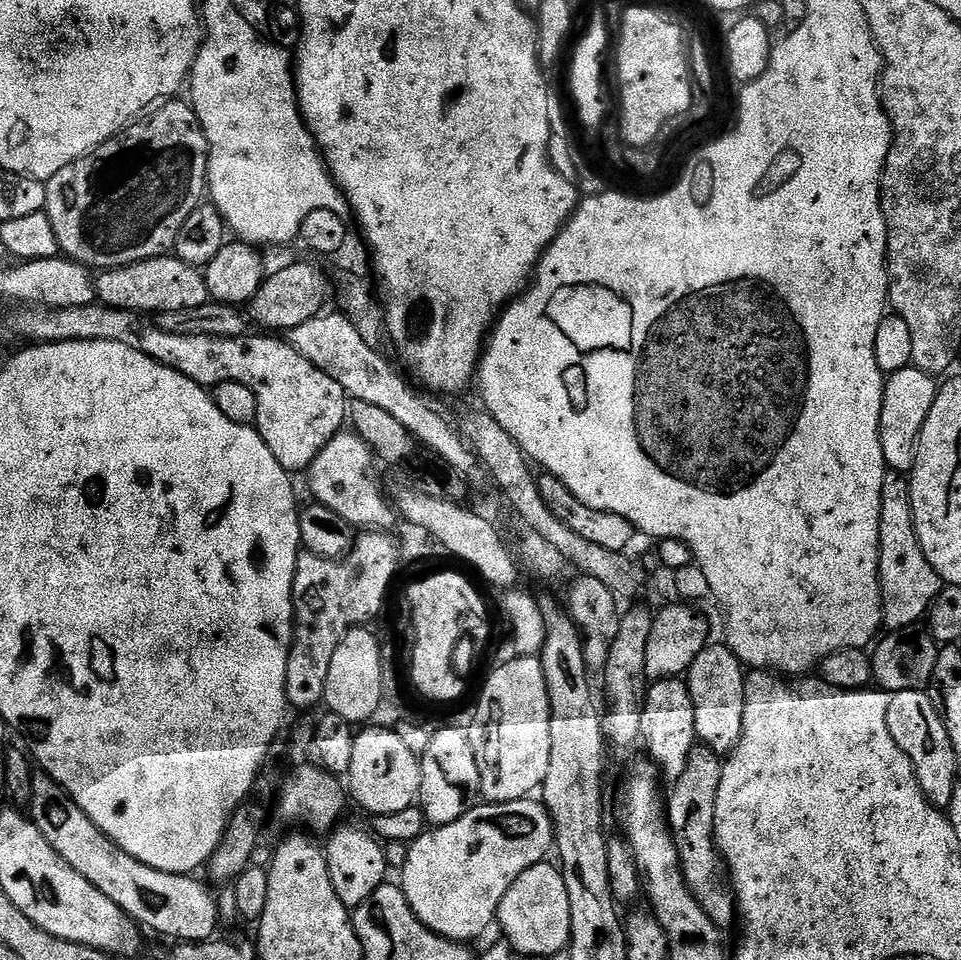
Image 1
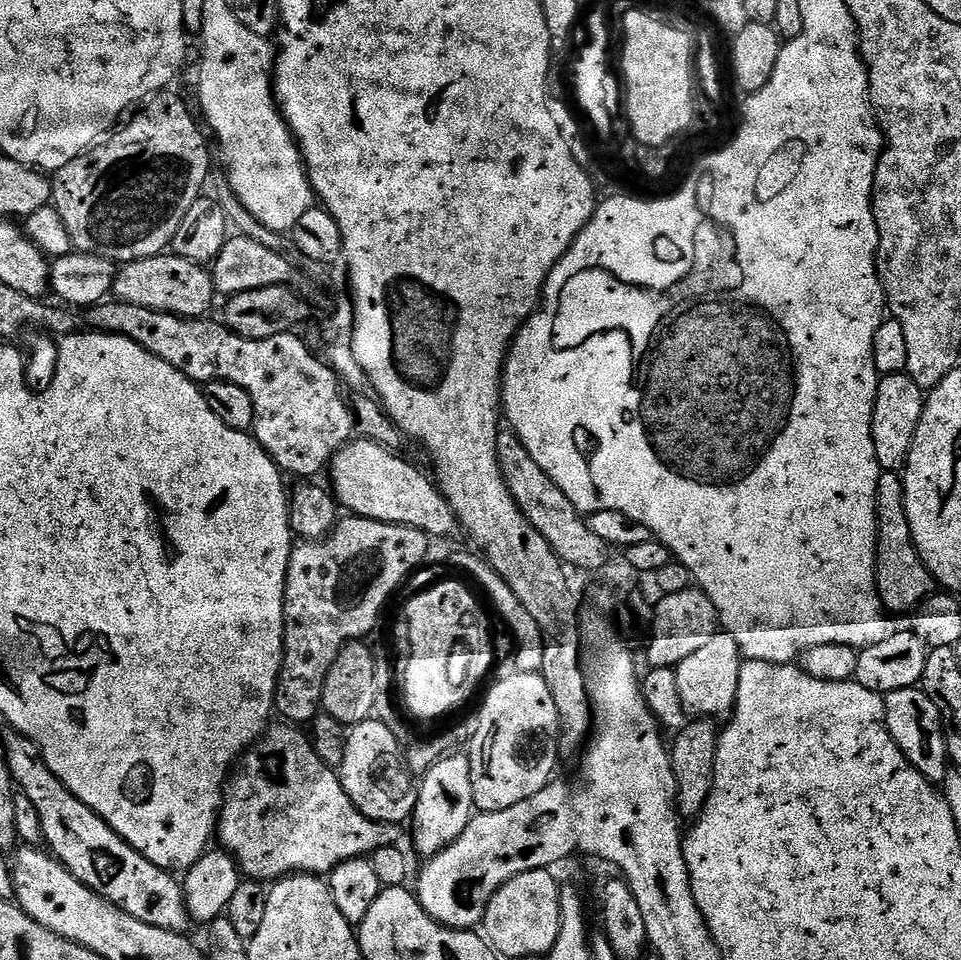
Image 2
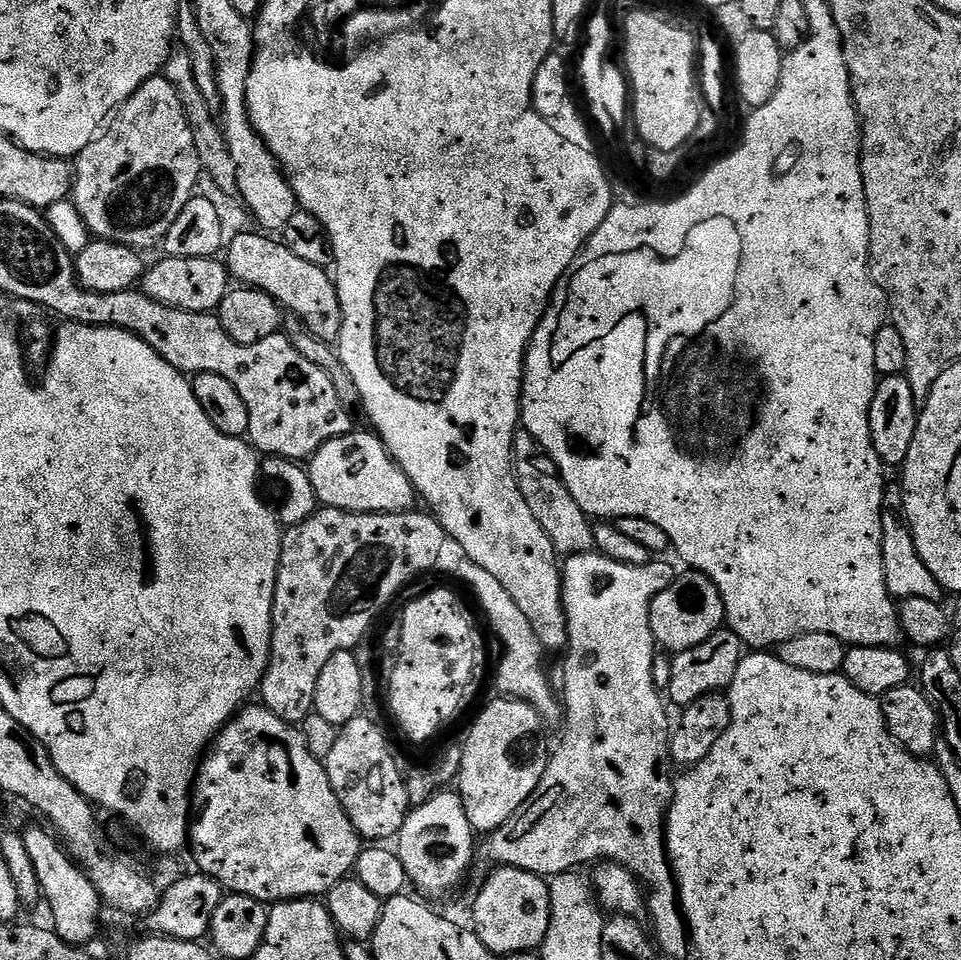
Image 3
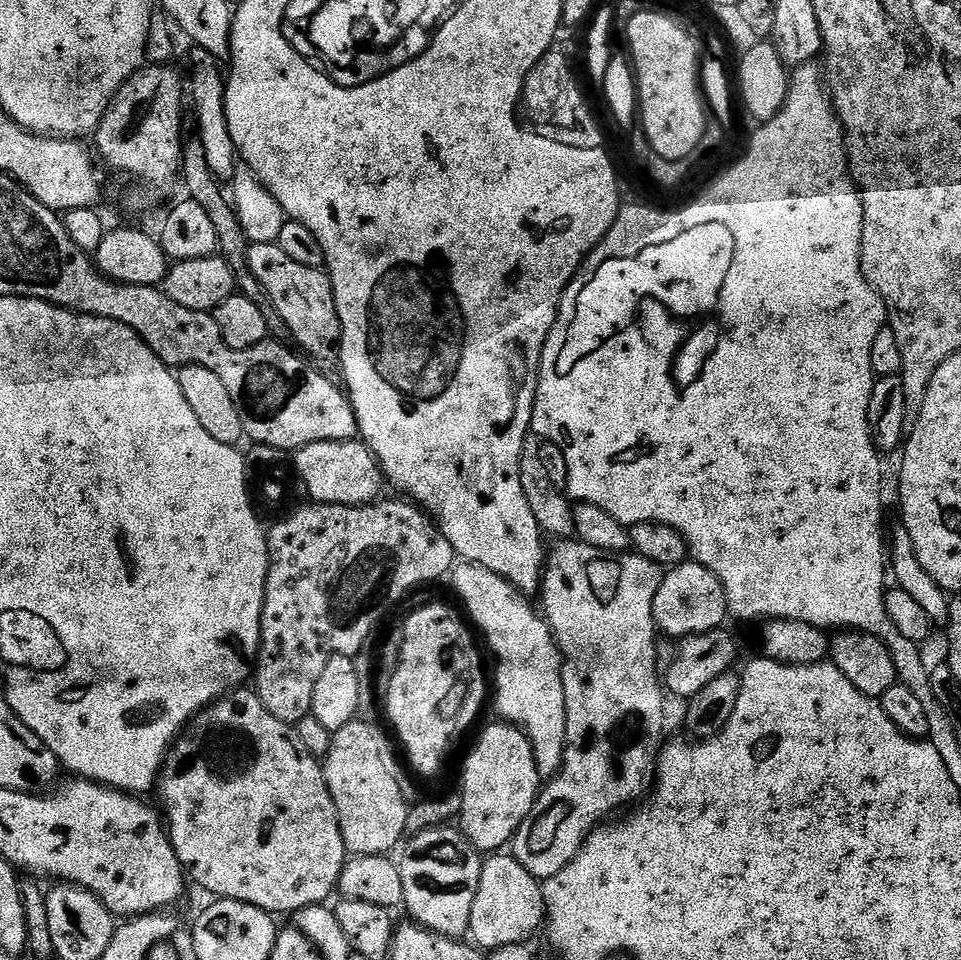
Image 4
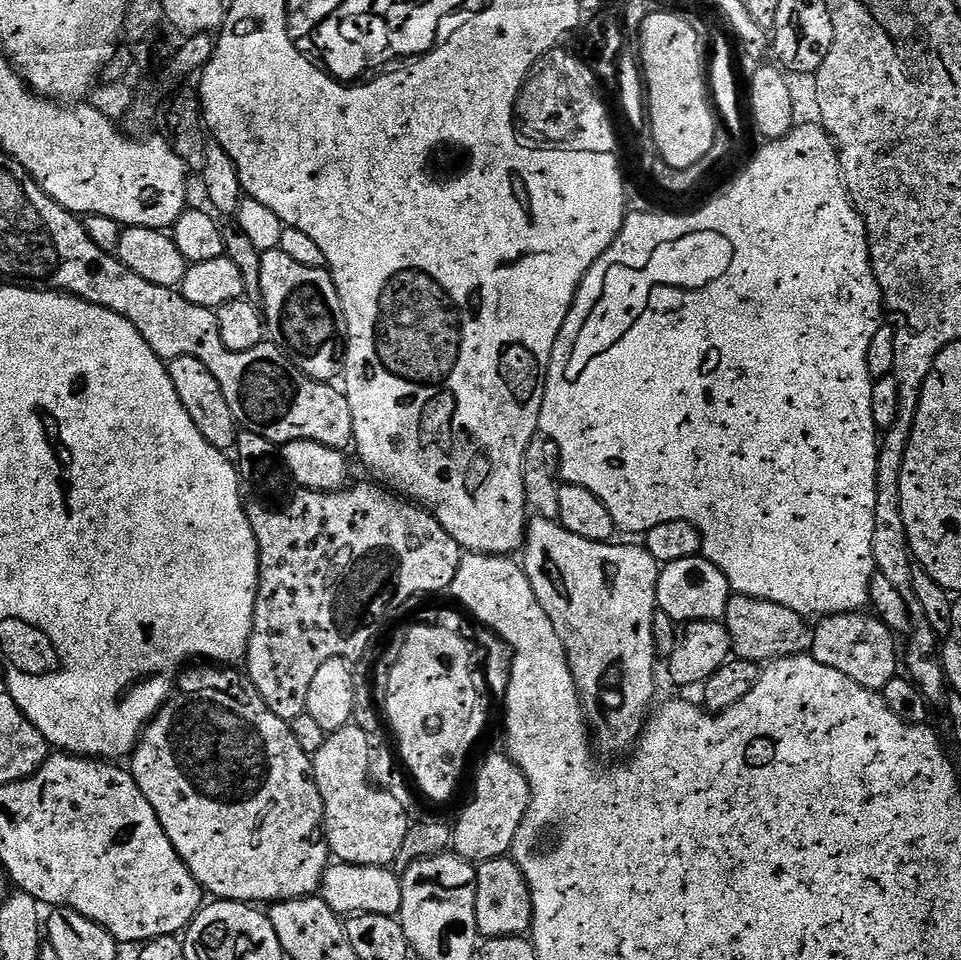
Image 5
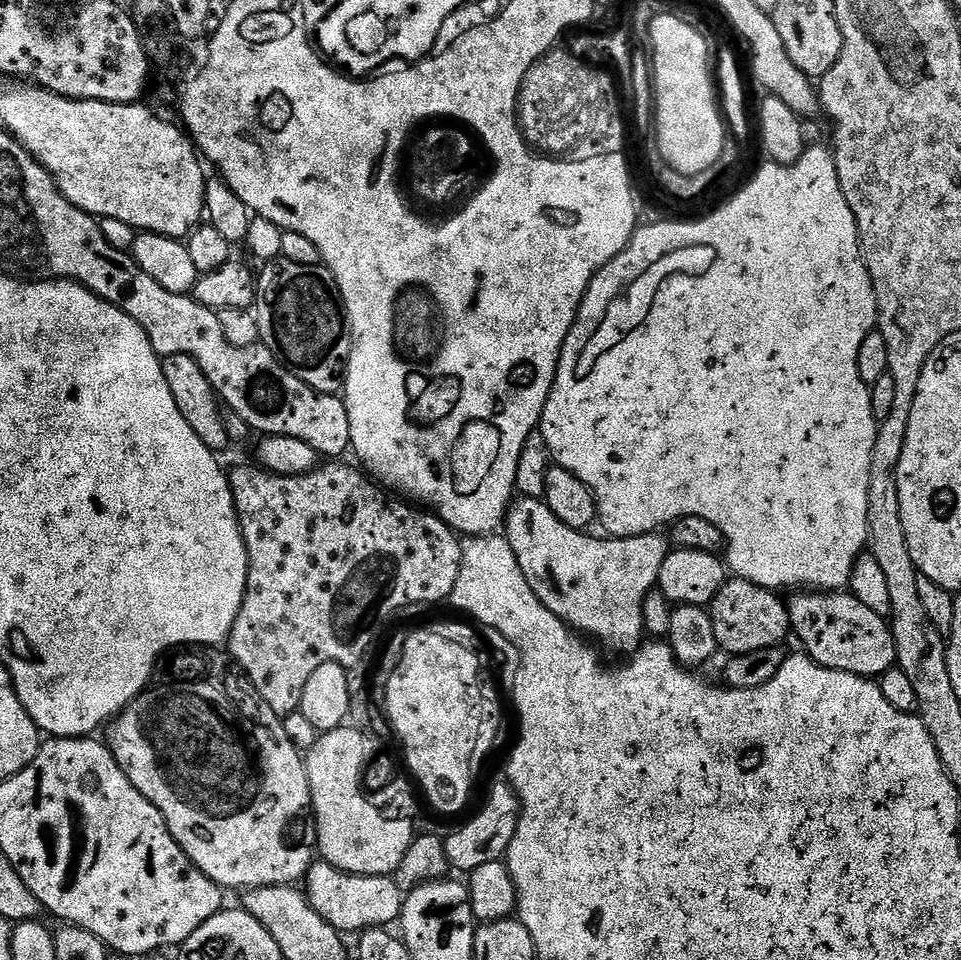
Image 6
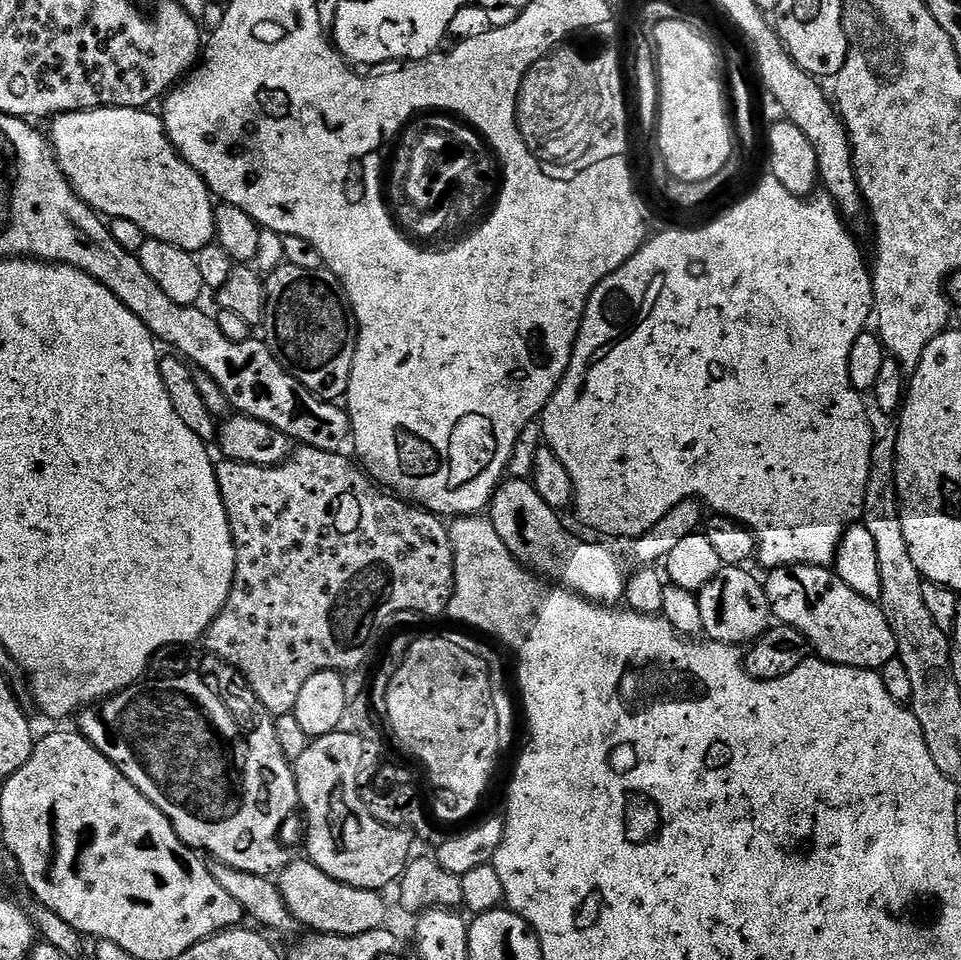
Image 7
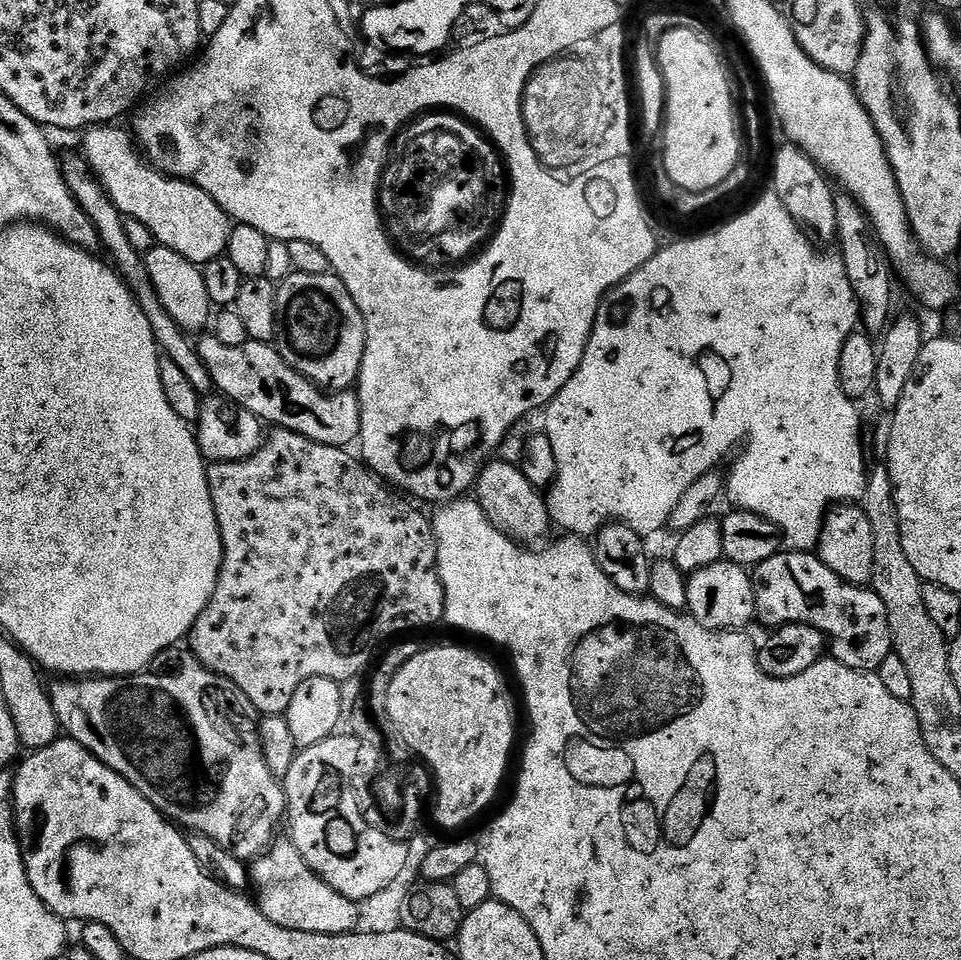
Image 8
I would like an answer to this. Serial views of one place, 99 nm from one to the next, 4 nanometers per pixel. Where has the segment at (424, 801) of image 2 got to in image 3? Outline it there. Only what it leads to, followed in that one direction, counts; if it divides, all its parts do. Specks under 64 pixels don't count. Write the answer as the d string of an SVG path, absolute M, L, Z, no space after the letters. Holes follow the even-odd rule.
M441 790L409 811L399 836L395 837L394 851L406 870L409 885L416 887L421 897L429 896L424 898L432 901L454 891L463 882L472 862L475 839L459 791Z

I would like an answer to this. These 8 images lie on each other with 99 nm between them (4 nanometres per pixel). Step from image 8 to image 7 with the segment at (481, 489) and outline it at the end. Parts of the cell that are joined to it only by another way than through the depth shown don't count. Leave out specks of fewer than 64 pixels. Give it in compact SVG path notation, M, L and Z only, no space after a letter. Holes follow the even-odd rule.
M505 479L492 495L490 519L498 538L510 554L529 572L553 585L566 588L593 604L616 606L623 601L626 571L608 548L579 540L560 521L561 513L538 498L538 490L527 479Z

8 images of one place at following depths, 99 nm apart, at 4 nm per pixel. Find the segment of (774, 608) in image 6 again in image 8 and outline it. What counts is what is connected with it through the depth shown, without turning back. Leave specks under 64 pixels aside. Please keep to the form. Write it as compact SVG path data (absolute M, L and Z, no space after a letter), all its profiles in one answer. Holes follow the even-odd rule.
M729 560L714 562L714 566L702 566L702 570L691 573L687 577L686 598L688 599L687 615L692 616L704 628L715 632L738 632L747 629L748 623L756 620L756 599L754 598L754 586L749 569L741 564L735 564Z

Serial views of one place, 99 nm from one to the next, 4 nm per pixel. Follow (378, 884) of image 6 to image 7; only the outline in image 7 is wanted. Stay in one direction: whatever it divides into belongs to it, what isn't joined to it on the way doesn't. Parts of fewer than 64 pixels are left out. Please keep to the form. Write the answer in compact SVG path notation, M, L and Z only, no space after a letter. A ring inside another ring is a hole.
M307 858L293 859L288 867L279 873L278 885L293 921L297 925L305 924L313 933L326 936L357 936L375 928L385 927L384 919L388 916L388 908L384 905L380 892L346 886L330 878L330 874L318 870L318 866L314 866Z

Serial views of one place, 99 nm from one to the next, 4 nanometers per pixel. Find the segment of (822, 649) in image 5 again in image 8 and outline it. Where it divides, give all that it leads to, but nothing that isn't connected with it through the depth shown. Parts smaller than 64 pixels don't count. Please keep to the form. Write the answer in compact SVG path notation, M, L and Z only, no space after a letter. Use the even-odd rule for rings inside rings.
M781 550L774 558L755 565L750 572L756 599L756 620L765 624L765 629L775 630L781 624L809 624L825 633L830 641L831 659L842 662L859 672L876 672L886 658L893 655L892 631L886 618L886 606L871 587L851 584L834 574L812 552Z

